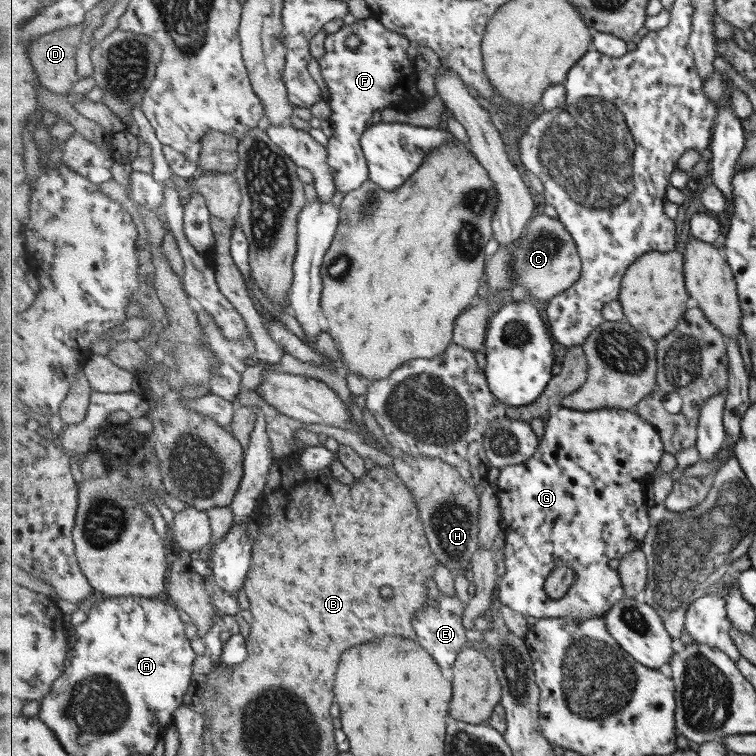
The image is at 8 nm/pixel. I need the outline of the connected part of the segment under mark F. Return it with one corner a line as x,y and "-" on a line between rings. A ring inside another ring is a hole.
369,17
366,20
359,20
348,27
342,26
336,33
328,37
327,43
324,45
325,54
319,60
321,76
327,84
329,90
329,105
333,109
330,124
334,128
334,135
329,138
327,150
329,151
329,165
335,175
335,185
337,191
346,195
347,193
357,190
364,186
370,180
370,172
364,149
361,145
362,137
368,130
367,124
373,118
373,114
377,110
385,110
391,106
401,104
407,98
407,84
405,80
413,80
415,78
415,64
407,54
409,48
409,38
399,32
393,32
386,28
379,20
-
355,35
361,38
361,46
357,48
349,48
347,44
348,36

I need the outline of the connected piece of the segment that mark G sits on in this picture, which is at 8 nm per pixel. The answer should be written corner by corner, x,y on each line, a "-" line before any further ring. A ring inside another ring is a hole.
565,406
553,409
546,417
544,435
533,458
527,462
500,469
498,495
500,496
503,514
501,526
506,536
506,545
503,548
503,561
506,565
506,572
504,576
498,579
497,592
497,598
501,605
513,608
516,612
521,612
521,614
537,618
538,620
571,619
575,623
579,623
596,617
603,617
615,604
621,602
625,598
626,592
616,563
623,556
643,548
651,524
649,517
651,509
645,502
645,488
651,482
651,474
657,470
657,466
659,466
659,462
663,458
663,452
665,452
665,445
659,429
651,421
641,417
635,409
607,407
589,411
567,408
-
561,566
575,569
577,571
577,580
575,580
575,584
571,586
571,590
563,598
553,600
553,598
549,598
548,592
545,590
545,581
553,573
553,570

